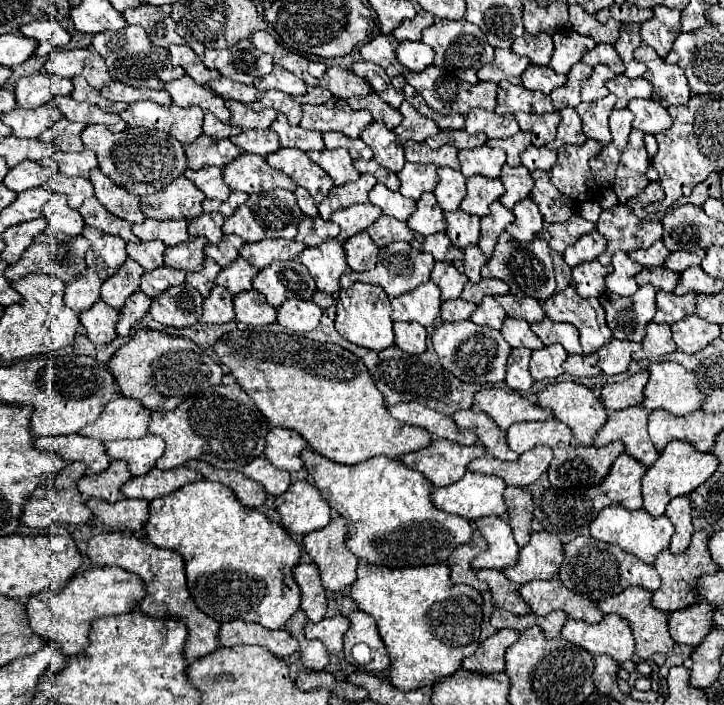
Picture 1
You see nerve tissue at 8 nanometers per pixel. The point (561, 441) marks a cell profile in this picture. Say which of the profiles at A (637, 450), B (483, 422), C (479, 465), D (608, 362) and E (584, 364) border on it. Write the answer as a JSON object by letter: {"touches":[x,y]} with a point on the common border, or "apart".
{"A":{"touches":[610,443]},"B":{"touches":[508,444]},"C":{"touches":[543,445]},"D":"apart","E":"apart"}

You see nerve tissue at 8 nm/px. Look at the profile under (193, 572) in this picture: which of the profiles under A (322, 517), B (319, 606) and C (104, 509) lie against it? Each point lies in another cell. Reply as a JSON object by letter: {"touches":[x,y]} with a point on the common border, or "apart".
{"A":{"touches":[285,527]},"B":{"touches":[297,585]},"C":{"touches":[148,514]}}

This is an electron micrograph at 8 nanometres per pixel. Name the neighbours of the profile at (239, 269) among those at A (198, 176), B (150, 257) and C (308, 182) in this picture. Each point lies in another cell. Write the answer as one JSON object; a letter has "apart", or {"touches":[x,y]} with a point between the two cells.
{"A":"apart","B":"apart","C":"apart"}

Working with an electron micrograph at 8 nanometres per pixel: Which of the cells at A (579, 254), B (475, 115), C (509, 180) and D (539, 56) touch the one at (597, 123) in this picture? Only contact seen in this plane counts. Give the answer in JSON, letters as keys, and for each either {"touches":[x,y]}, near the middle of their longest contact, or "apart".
{"A":"apart","B":"apart","C":"apart","D":"apart"}

